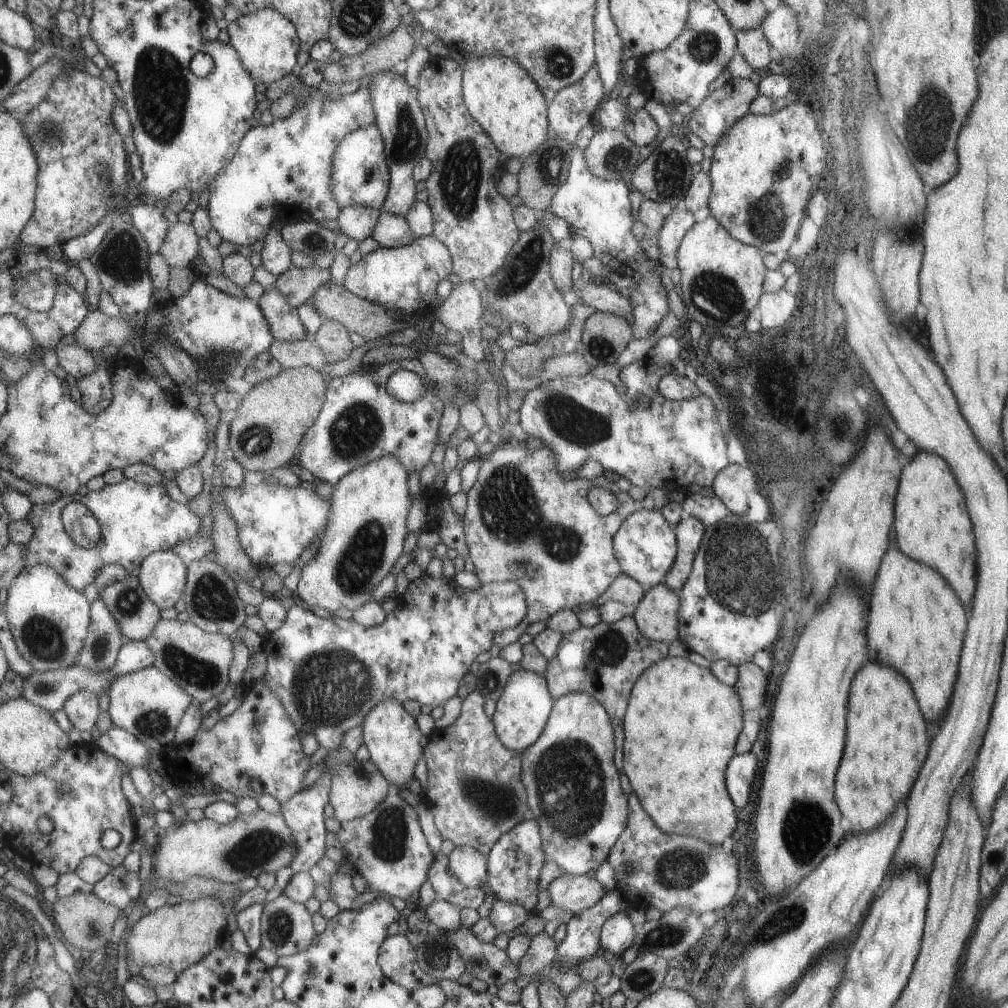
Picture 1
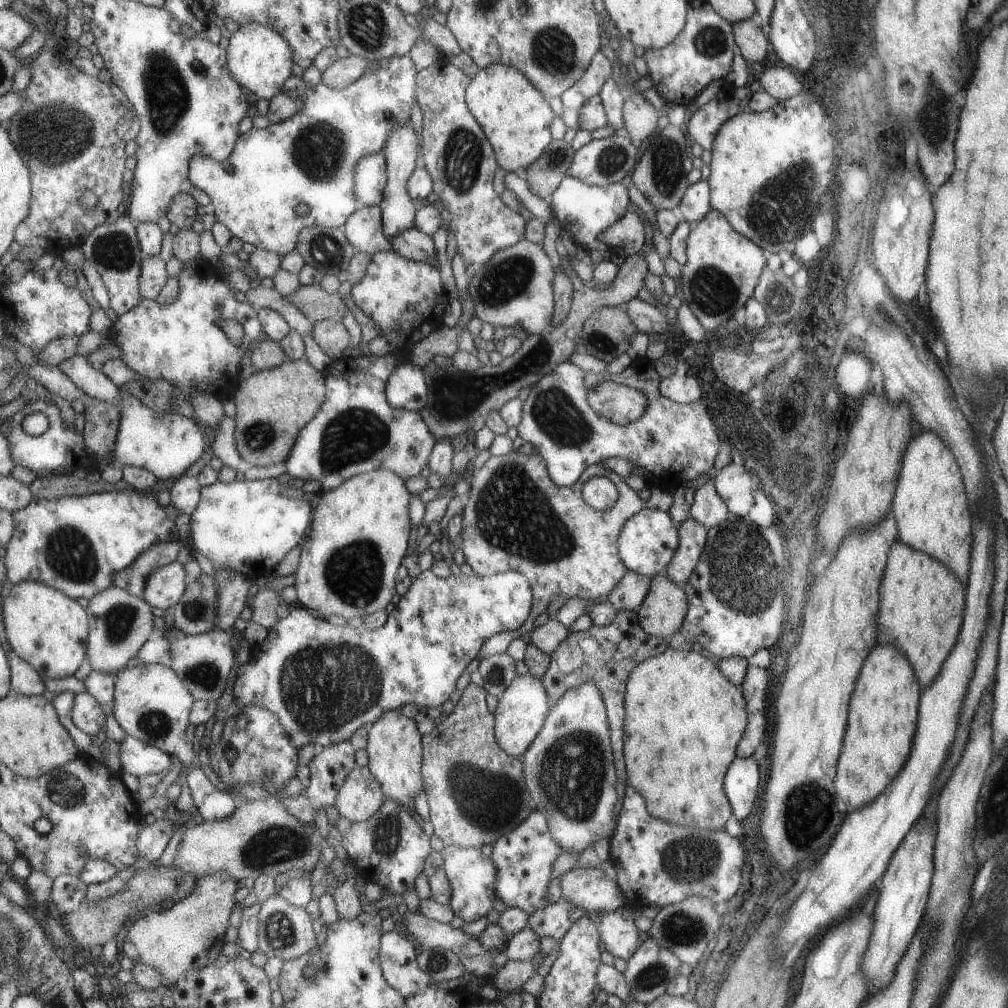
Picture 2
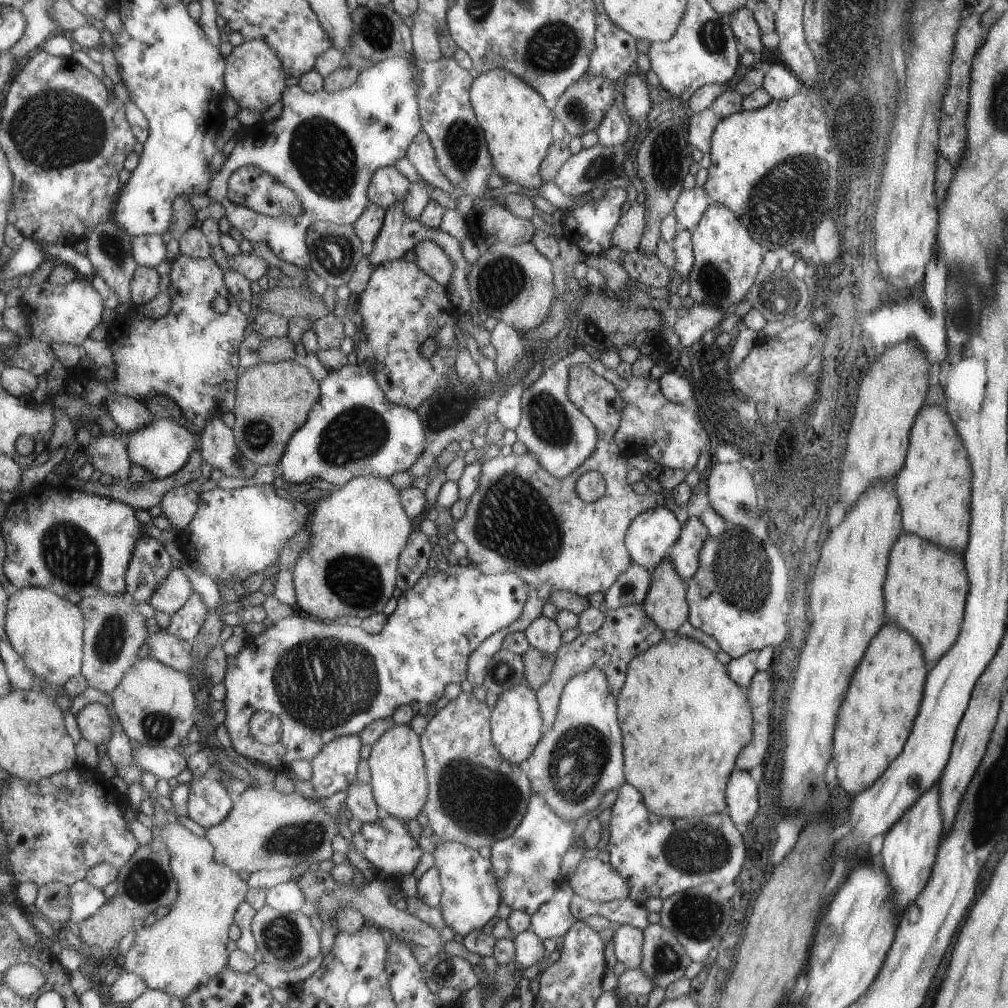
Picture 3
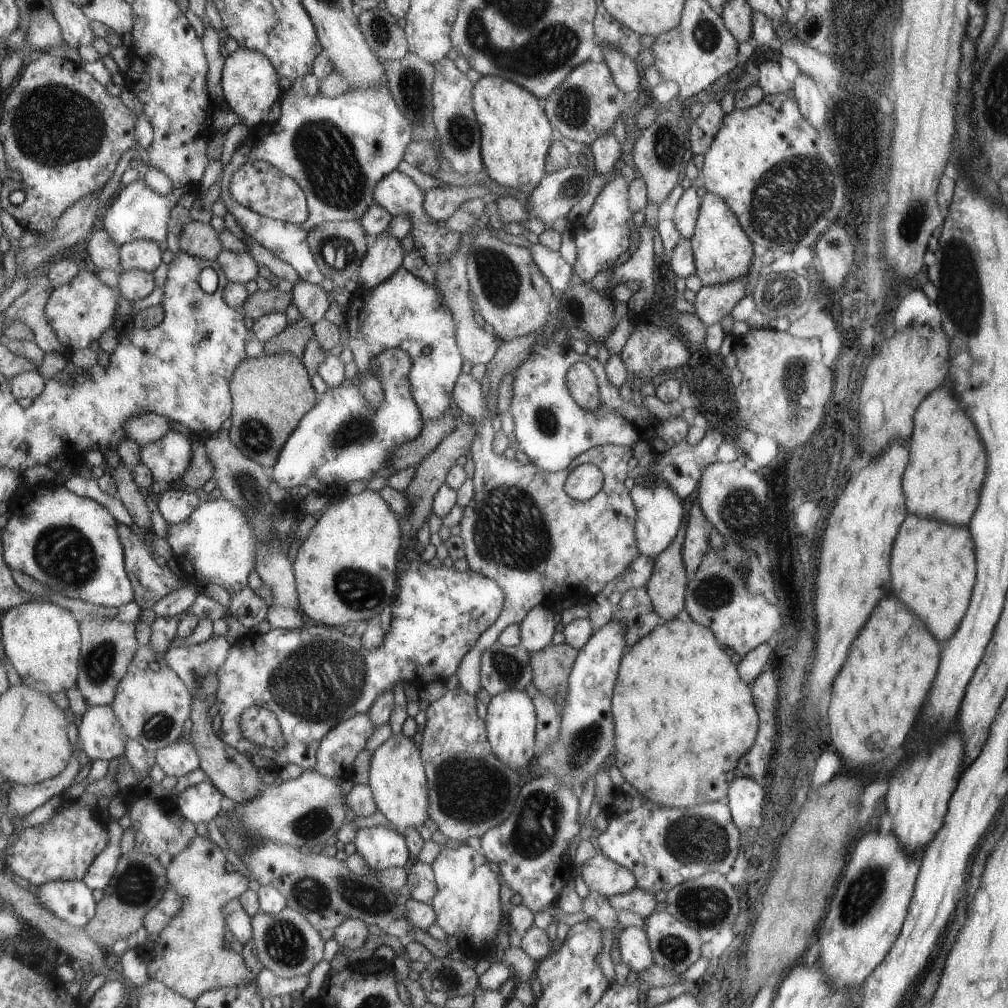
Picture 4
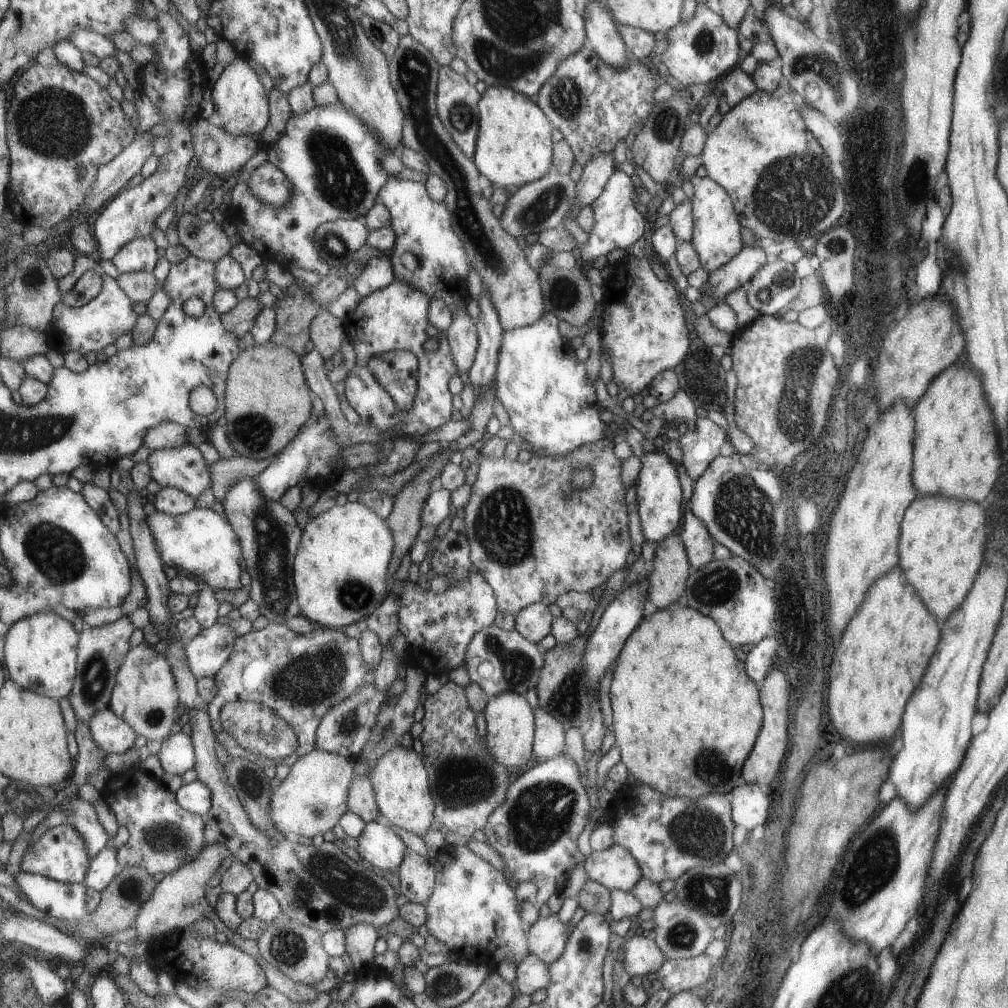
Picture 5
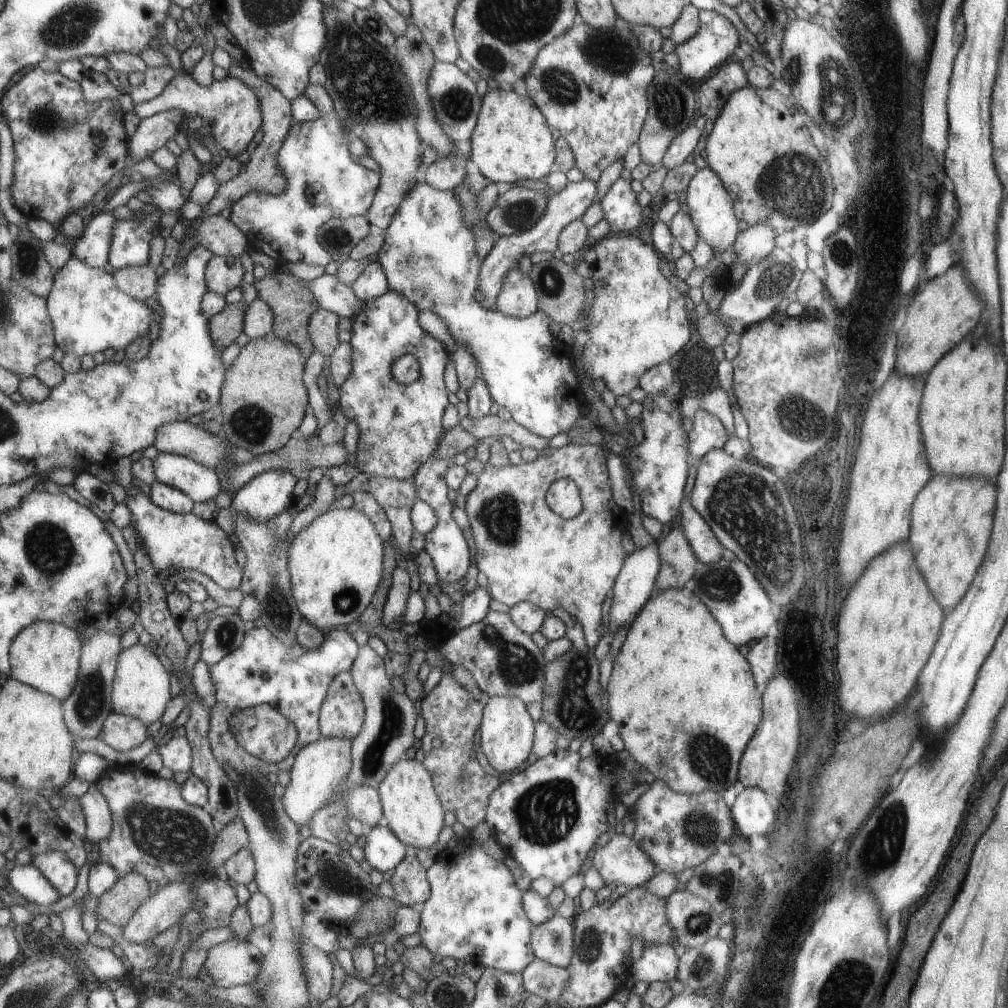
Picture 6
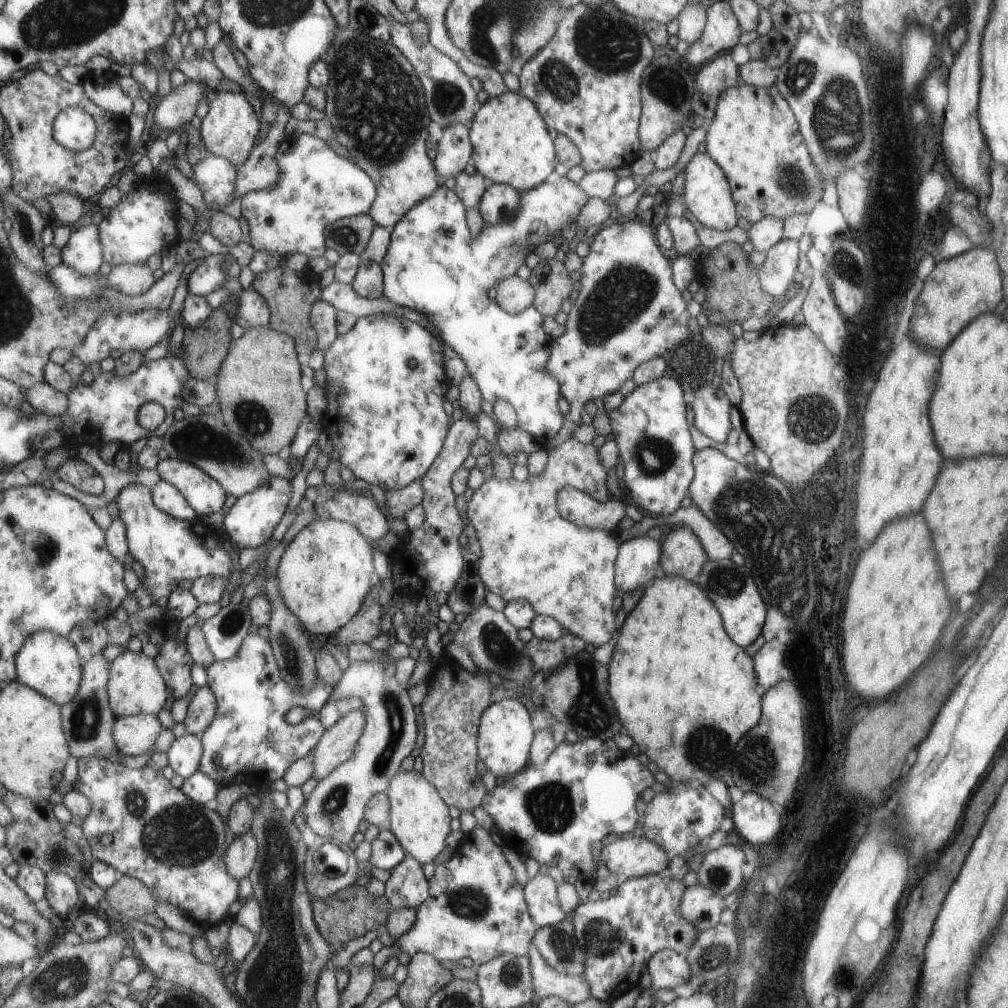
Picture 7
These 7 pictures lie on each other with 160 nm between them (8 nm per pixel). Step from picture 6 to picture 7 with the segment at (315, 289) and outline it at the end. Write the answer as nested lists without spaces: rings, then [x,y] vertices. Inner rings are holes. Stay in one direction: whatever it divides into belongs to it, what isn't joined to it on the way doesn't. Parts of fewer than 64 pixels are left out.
[[[335,280],[323,289],[322,299],[338,310],[351,312],[357,318],[385,313],[421,323],[424,327],[428,325],[428,316],[419,311],[399,306],[385,296],[378,299],[363,298],[353,292],[353,286]]]

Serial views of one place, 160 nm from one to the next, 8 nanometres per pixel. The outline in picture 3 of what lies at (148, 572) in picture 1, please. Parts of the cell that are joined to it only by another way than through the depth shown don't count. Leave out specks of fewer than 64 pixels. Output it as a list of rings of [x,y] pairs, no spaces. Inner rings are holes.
[[[175,567],[167,580],[154,592],[151,606],[169,615],[176,613],[192,596],[194,588],[191,579],[181,567]]]

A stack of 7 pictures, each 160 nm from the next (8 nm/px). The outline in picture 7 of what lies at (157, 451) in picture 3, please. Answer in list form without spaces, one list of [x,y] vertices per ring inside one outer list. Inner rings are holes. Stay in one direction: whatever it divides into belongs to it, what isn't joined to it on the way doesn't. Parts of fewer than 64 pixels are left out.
[[[167,458],[156,469],[163,481],[181,490],[202,519],[225,506],[228,494],[225,487],[202,468],[187,461]]]

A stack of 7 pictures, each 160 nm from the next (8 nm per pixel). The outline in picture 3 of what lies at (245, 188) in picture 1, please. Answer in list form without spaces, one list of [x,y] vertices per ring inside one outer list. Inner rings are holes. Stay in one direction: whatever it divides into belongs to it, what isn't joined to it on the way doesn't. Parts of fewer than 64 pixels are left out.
[[[395,57],[388,58],[384,61],[376,62],[374,66],[370,69],[364,70],[359,76],[355,84],[346,88],[345,90],[337,91],[330,93],[323,89],[322,91],[316,93],[308,93],[303,90],[299,84],[293,85],[292,87],[286,87],[282,103],[284,104],[284,109],[282,115],[274,121],[265,122],[261,120],[257,122],[254,126],[247,130],[245,136],[235,143],[235,146],[228,156],[225,164],[218,169],[217,171],[209,171],[212,176],[210,187],[209,187],[209,196],[213,200],[221,200],[221,204],[227,208],[227,219],[230,224],[239,229],[243,234],[243,237],[252,242],[264,242],[270,247],[274,254],[282,261],[292,263],[294,265],[304,267],[311,267],[312,258],[310,257],[310,250],[308,248],[308,230],[311,226],[315,225],[319,221],[333,221],[338,225],[353,225],[354,222],[357,222],[361,215],[365,212],[365,209],[371,204],[370,198],[368,195],[369,185],[372,184],[373,177],[376,176],[377,172],[385,167],[396,166],[396,164],[402,159],[405,158],[408,154],[408,149],[413,141],[413,139],[423,130],[423,119],[420,115],[420,102],[418,101],[417,88],[415,88],[415,78],[413,72],[413,62],[414,60],[409,60],[405,57]],[[245,165],[255,165],[260,166],[265,172],[274,176],[279,182],[286,184],[289,188],[292,188],[301,198],[304,213],[299,218],[293,217],[270,217],[266,214],[257,212],[256,210],[250,209],[249,207],[235,204],[229,198],[229,187],[228,182],[230,181],[231,175],[242,166]]]

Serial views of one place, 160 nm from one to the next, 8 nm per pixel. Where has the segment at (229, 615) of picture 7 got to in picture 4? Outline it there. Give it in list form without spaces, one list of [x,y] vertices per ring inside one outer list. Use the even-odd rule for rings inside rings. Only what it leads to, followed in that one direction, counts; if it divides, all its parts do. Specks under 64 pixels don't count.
[[[215,632],[205,642],[191,646],[169,648],[166,651],[166,659],[173,667],[173,670],[176,670],[177,674],[180,675],[181,680],[184,680],[185,684],[190,688],[195,700],[195,697],[198,695],[198,689],[202,686],[208,674],[218,673],[219,669],[228,661],[231,649],[232,644],[225,638],[225,635]]]

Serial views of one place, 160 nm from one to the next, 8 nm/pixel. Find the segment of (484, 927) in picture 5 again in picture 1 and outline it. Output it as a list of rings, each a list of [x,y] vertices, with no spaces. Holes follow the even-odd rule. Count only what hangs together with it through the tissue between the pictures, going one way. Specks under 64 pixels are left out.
[[[469,845],[455,846],[450,852],[450,869],[468,887],[488,882],[488,857]]]

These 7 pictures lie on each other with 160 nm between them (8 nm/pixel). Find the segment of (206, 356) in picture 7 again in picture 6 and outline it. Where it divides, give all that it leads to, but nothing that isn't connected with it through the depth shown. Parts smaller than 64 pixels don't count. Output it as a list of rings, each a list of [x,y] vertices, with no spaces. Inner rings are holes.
[[[240,300],[238,303],[227,303],[227,306],[209,321],[209,330],[214,345],[222,352],[233,342],[238,342],[239,336],[244,332],[244,314],[247,303]]]

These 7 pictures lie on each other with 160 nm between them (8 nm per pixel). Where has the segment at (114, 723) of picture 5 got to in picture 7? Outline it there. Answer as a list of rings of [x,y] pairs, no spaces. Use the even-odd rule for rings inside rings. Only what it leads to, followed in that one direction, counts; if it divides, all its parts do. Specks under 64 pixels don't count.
[[[157,715],[118,717],[113,736],[123,755],[138,757],[155,751],[157,736],[165,729]]]

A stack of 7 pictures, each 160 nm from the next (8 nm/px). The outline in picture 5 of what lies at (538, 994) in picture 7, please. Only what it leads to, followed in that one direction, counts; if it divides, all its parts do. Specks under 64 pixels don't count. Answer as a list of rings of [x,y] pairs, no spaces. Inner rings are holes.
[[[529,954],[517,966],[514,984],[522,995],[530,996],[535,990],[546,988],[549,981],[548,965],[533,954]]]

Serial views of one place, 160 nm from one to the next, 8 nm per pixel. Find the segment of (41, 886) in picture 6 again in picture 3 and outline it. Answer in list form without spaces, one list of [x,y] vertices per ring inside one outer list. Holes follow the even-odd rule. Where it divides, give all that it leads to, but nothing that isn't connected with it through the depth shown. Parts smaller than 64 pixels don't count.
[[[86,878],[70,886],[70,895],[72,898],[70,924],[76,930],[109,900],[103,889],[93,886]]]

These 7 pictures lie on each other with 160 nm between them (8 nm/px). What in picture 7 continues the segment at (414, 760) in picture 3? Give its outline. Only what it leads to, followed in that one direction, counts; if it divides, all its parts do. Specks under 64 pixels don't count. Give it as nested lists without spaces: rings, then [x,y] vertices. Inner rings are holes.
[[[411,770],[399,771],[391,781],[387,792],[391,805],[391,830],[397,835],[407,854],[414,856],[422,865],[433,862],[447,846],[447,836],[451,834],[451,822],[453,822],[451,814],[449,814],[449,805],[440,795],[440,790],[437,790],[437,787],[429,782],[428,778],[425,778],[422,771]]]

